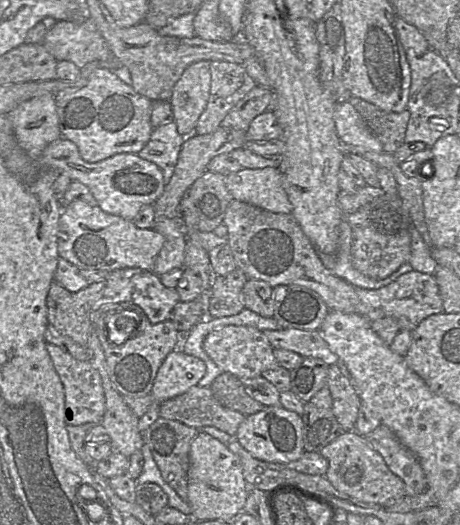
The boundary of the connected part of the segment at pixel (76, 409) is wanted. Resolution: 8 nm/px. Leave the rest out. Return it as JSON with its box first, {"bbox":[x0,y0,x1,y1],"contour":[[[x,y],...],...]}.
{"bbox":[46,343,106,425],"contour":[[[47,343],[46,348],[64,387],[67,425],[101,424],[106,411],[106,400],[100,373],[90,361],[77,360],[56,345]]]}

